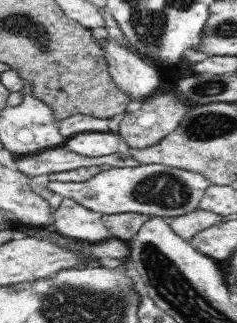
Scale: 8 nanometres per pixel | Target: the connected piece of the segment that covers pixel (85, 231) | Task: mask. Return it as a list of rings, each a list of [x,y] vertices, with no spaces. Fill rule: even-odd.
[[[65,199],[56,210],[52,229],[63,237],[89,243],[103,243],[115,238],[105,226],[101,213],[92,212],[73,200]]]

